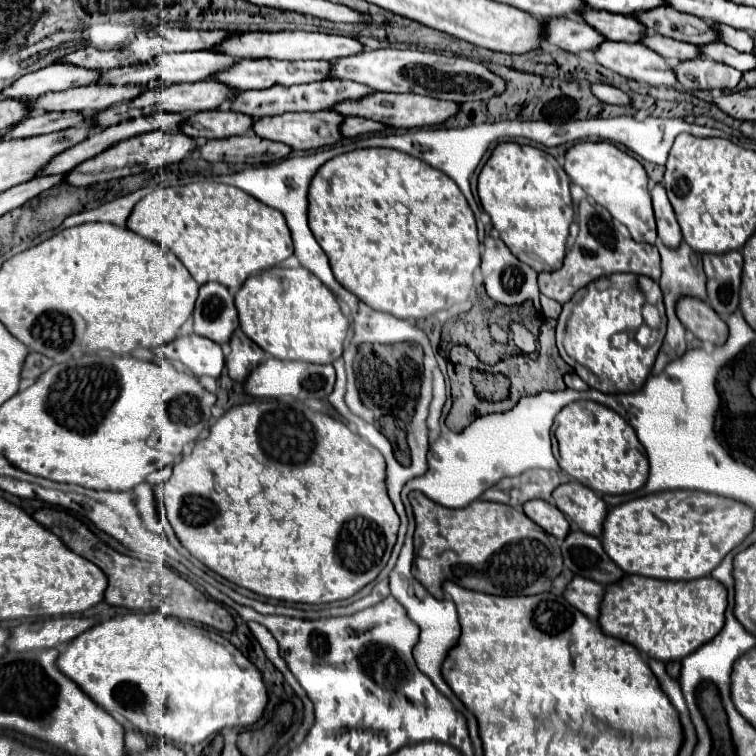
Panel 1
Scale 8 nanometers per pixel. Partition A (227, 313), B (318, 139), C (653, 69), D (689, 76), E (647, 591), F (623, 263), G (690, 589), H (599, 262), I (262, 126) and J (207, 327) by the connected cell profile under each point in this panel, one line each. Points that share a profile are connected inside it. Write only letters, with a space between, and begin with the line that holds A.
A J
B I
C
D
E G
F H

